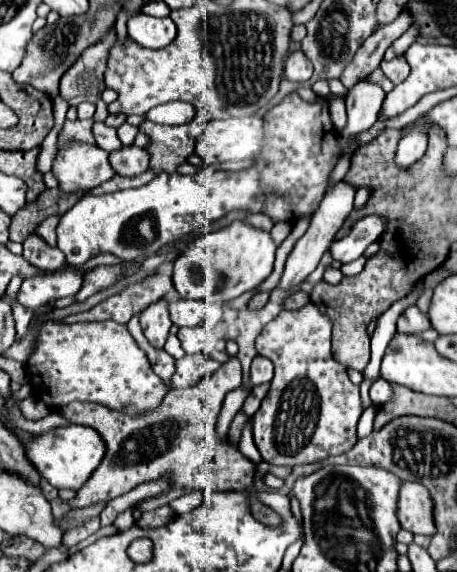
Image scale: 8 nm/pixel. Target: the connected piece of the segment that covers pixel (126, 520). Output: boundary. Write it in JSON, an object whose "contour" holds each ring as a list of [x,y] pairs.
{"contour":[[[131,506],[131,508],[127,508],[123,514],[119,514],[119,516],[117,516],[117,520],[115,520],[115,526],[117,526],[117,530],[119,530],[119,532],[128,530],[136,523],[132,516],[133,510],[135,510],[135,508],[137,508],[137,506]]]}

